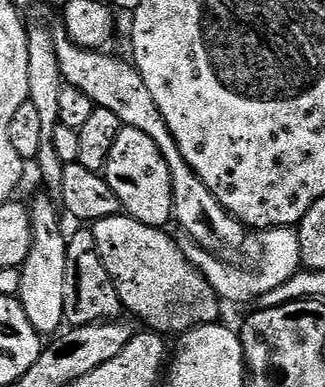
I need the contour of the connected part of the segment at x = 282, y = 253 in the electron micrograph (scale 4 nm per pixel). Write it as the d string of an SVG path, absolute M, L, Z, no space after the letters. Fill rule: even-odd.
M294 228L268 229L262 234L263 254L259 257L259 266L256 269L242 269L242 264L221 261L218 257L206 253L201 248L196 248L190 254L191 264L202 273L203 277L213 287L213 291L224 302L232 301L235 305L247 305L258 302L261 295L269 295L281 287L293 275L300 272L303 260L301 259L301 243L298 232Z

